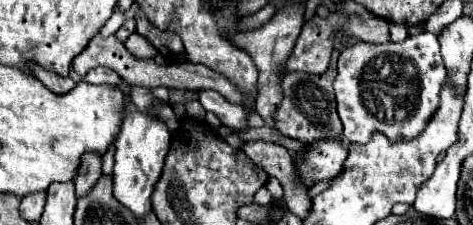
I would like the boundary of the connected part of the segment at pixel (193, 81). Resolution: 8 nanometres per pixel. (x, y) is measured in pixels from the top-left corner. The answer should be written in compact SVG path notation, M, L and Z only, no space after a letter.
M114 35L112 37L92 37L92 41L86 45L86 49L72 61L72 69L84 79L86 73L94 67L100 67L100 65L106 65L106 67L112 67L128 85L138 85L138 87L176 87L176 89L190 89L190 91L198 91L198 89L214 89L218 91L220 95L224 95L230 103L236 103L236 105L242 105L246 107L246 103L242 103L242 91L238 91L238 87L234 87L234 83L230 83L230 79L226 79L224 75L218 75L216 71L210 71L208 67L202 67L202 65L192 65L190 61L184 61L184 63L174 63L174 65L156 65L154 59L136 59L132 57L124 43L118 41Z

